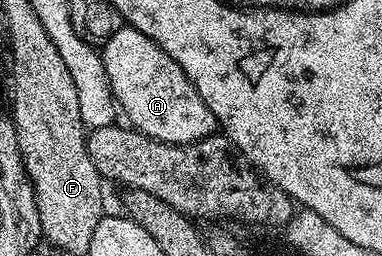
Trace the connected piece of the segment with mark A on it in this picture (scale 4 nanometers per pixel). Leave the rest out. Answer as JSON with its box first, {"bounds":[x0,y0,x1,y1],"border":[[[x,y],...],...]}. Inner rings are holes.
{"bounds":[101,27,217,145],"border":[[[130,27],[118,29],[101,47],[101,56],[105,75],[109,75],[111,95],[116,106],[128,117],[130,128],[137,129],[147,137],[164,141],[170,145],[193,145],[195,142],[212,136],[216,132],[217,122],[213,111],[205,107],[201,95],[189,83],[189,79],[181,71],[181,67],[149,35]]]}

